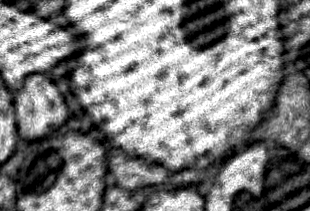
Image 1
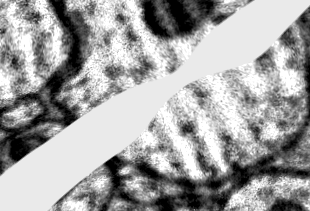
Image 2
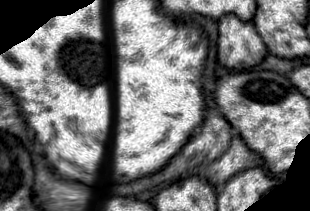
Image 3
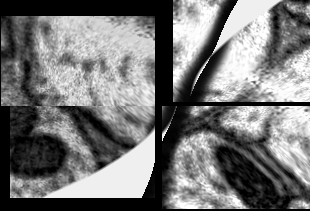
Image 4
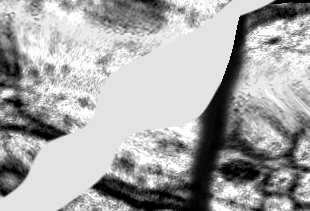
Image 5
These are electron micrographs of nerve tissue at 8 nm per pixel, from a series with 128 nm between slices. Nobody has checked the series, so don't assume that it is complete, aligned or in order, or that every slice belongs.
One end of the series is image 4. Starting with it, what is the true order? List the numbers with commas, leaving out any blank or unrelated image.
4, 1, 3, 2, 5

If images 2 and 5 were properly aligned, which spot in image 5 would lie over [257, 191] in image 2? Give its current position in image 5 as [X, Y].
[92, 199]

